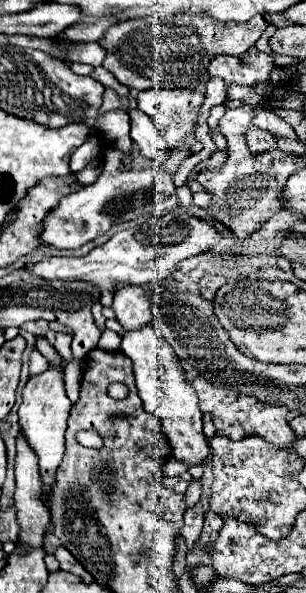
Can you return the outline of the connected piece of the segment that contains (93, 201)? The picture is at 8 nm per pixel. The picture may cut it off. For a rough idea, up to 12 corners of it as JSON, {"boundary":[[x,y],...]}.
{"boundary":[[120,170],[46,214],[40,240],[78,248],[110,226],[176,206],[170,172]]}

